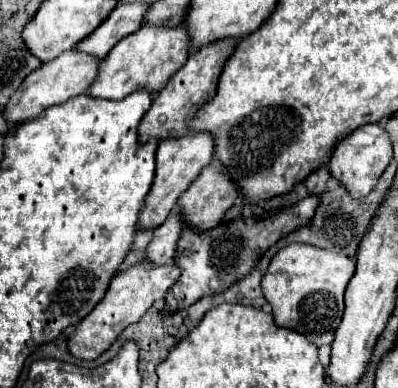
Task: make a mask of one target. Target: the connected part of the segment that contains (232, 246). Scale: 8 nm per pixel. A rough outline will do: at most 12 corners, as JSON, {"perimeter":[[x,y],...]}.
{"perimeter":[[319,197],[257,223],[183,229],[179,281],[161,313],[191,307],[249,275]]}

